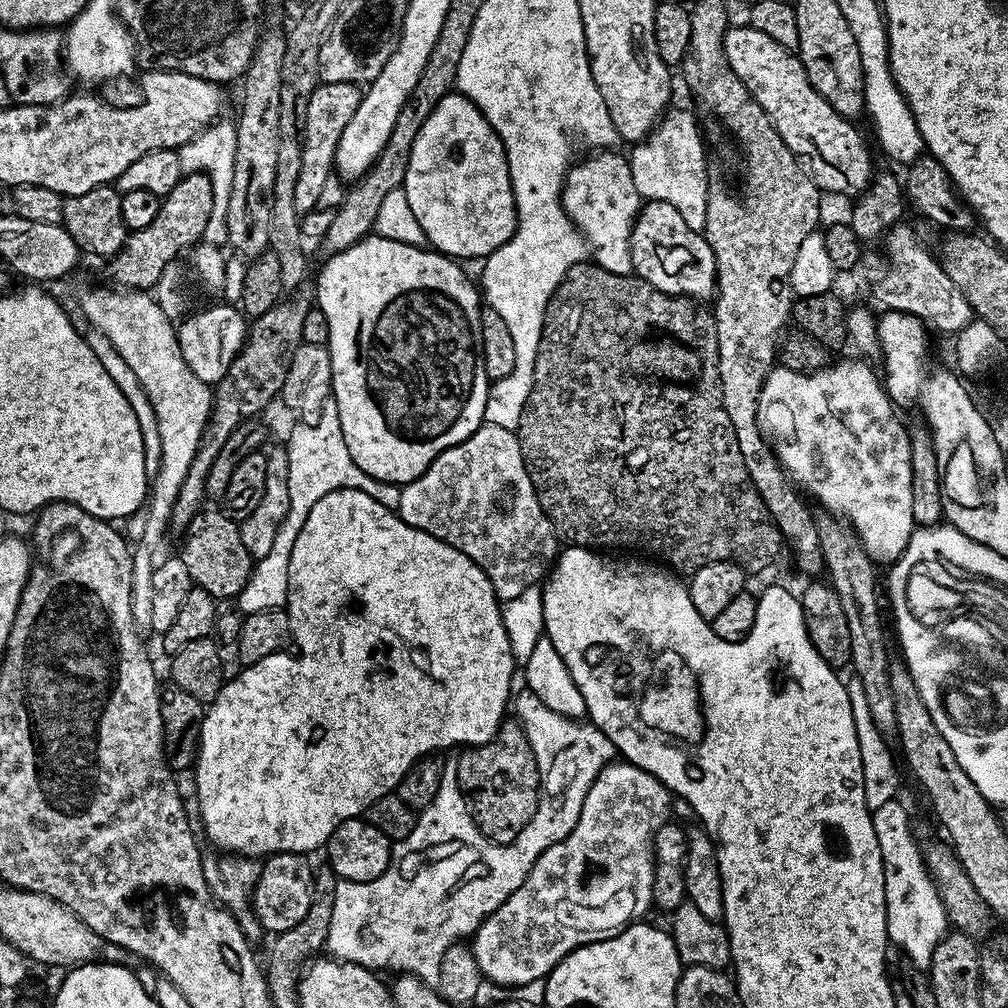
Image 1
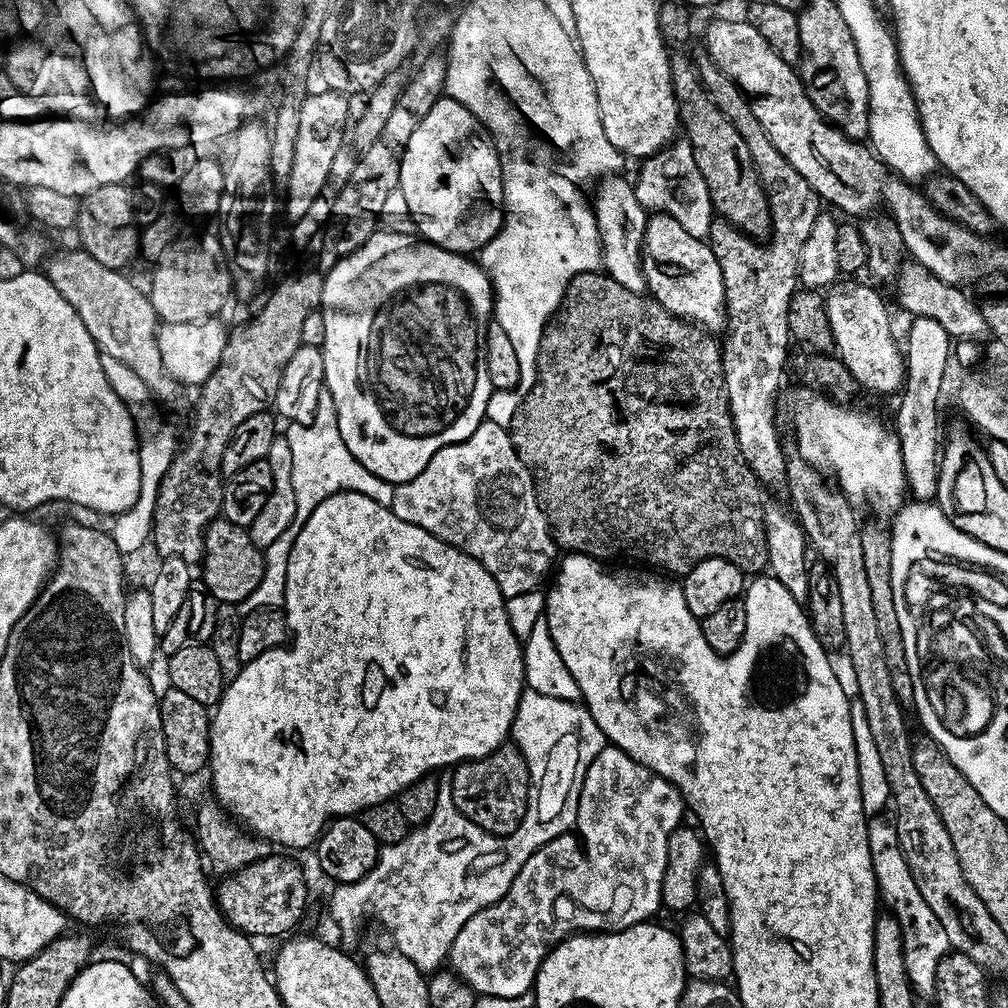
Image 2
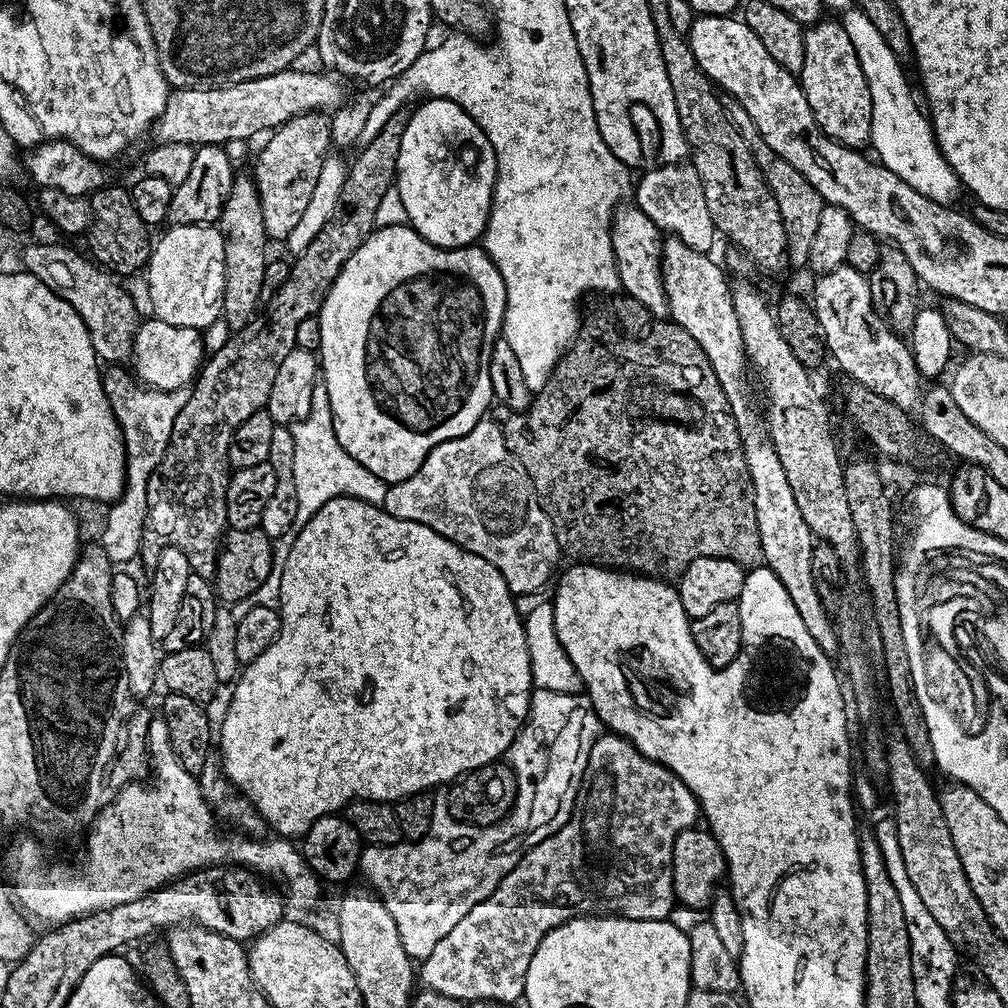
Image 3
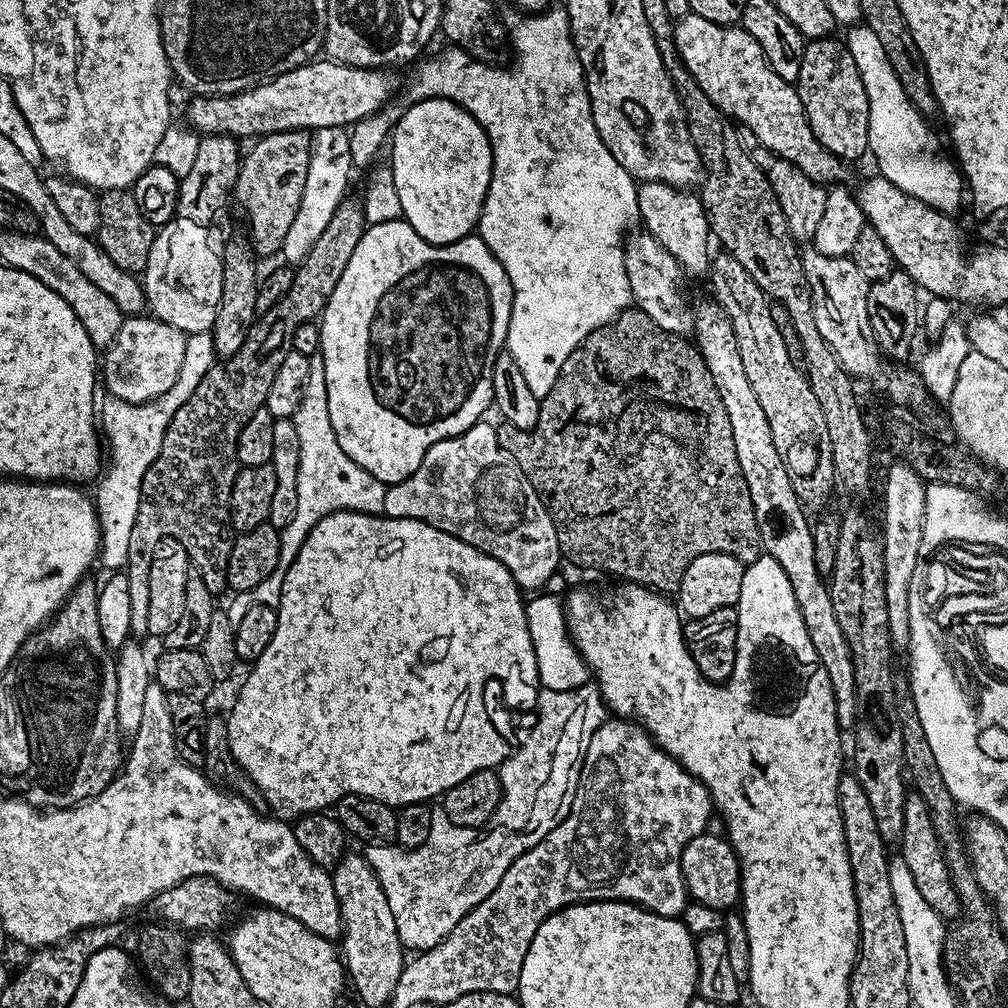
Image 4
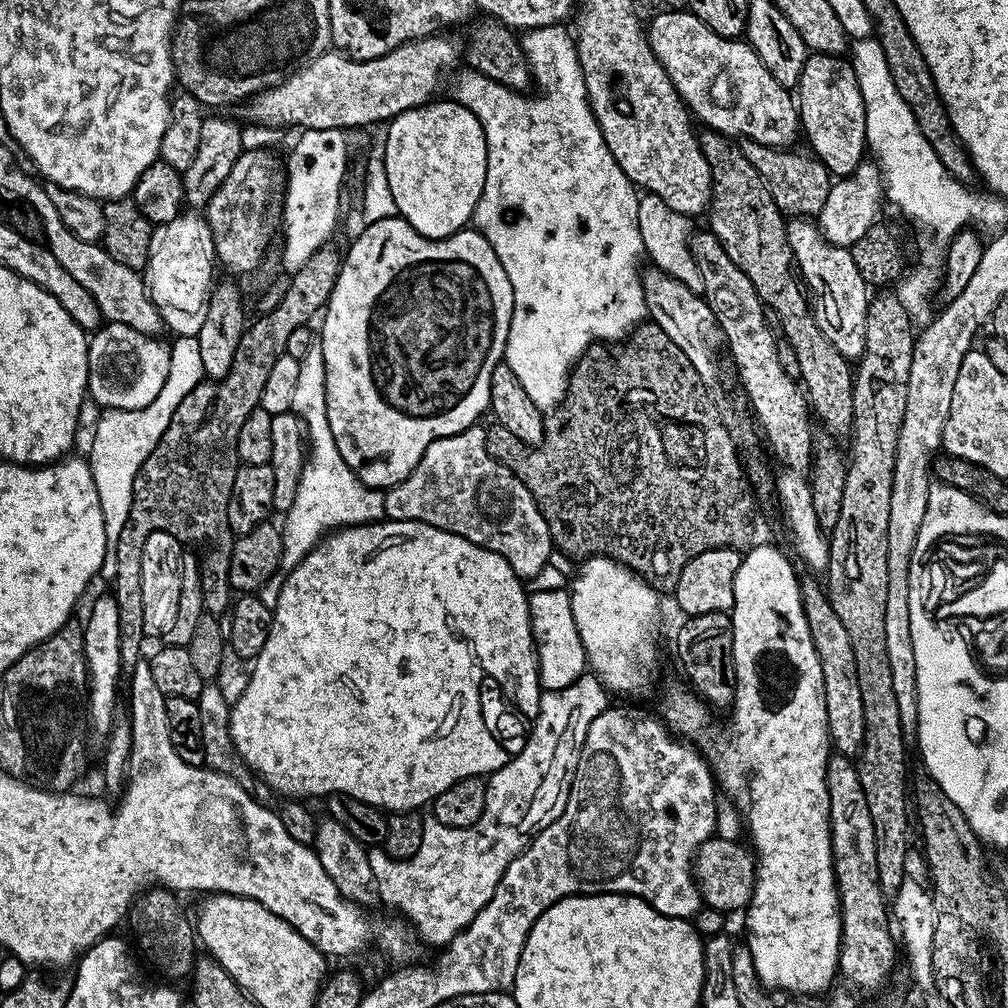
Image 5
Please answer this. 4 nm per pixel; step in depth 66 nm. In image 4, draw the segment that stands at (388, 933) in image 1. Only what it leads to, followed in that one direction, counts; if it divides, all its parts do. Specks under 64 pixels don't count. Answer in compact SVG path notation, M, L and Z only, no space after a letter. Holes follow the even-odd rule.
M589 682L574 690L543 689L538 701L539 712L540 717L532 733L525 738L524 745L517 752L515 749L498 769L500 804L483 826L460 828L448 821L443 807L436 806L432 808L430 838L426 838L422 846L406 849L392 844L369 843L363 849L362 854L376 871L378 882L382 882L382 890L386 890L386 902L390 902L390 914L394 914L394 926L398 926L400 941L405 949L423 950L441 944L450 930L458 926L460 919L496 889L498 882L502 882L502 874L510 870L512 863L523 852L542 842L542 838L546 838L546 834L550 834L550 830L554 830L554 826L570 814L584 761L584 745L604 723L606 705L599 687Z

